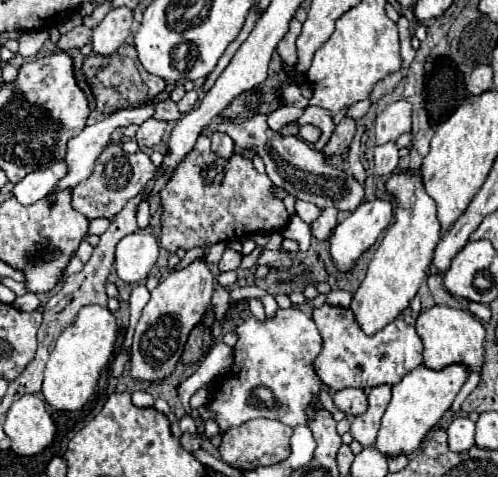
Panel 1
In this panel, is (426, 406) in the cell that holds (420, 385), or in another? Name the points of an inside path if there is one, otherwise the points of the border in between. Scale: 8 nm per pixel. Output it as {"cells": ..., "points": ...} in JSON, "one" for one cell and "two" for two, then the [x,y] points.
{"cells":"one","points":[[422,396]]}

